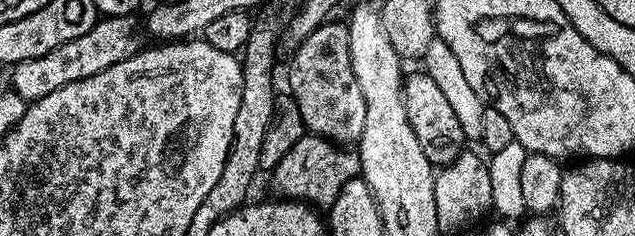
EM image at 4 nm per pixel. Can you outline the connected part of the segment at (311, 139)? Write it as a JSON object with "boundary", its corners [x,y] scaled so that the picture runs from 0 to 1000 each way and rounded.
{"boundary":[[[483,564],[472,593],[466,593],[466,627],[435,695],[428,725],[431,788],[439,805],[443,835],[450,847],[468,847],[483,864],[493,864],[501,881],[517,881],[535,831],[542,780],[548,780],[551,754],[565,750],[570,686],[562,648],[548,640],[537,614],[528,610],[517,585],[507,585],[502,568]]]}

